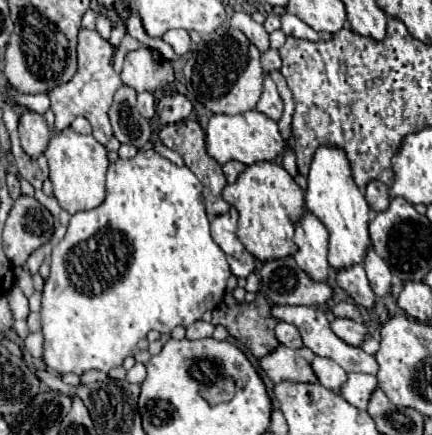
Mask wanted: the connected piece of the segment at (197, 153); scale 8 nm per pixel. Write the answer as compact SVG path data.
M179 121L179 123L171 123L171 125L165 125L159 133L159 139L165 147L177 151L185 165L197 175L197 179L203 183L203 197L205 197L205 205L207 205L207 215L209 217L215 217L215 215L221 215L221 213L227 213L229 211L229 203L221 197L221 191L223 187L227 185L227 181L223 179L223 171L221 171L221 165L207 155L207 145L205 145L205 131L201 129L201 125L197 121Z

